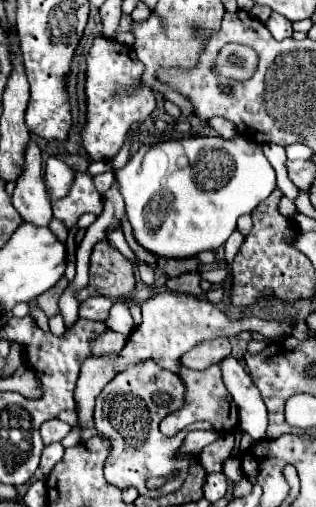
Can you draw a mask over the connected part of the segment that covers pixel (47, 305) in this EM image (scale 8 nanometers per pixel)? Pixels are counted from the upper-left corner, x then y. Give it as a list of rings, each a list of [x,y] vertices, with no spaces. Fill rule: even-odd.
[[[62,278],[52,290],[44,292],[42,296],[38,296],[38,306],[40,306],[40,310],[42,310],[48,318],[52,318],[52,316],[56,316],[56,314],[60,312],[60,310],[58,310],[58,298],[62,296],[62,292],[64,292],[66,286],[68,286],[68,280]]]

